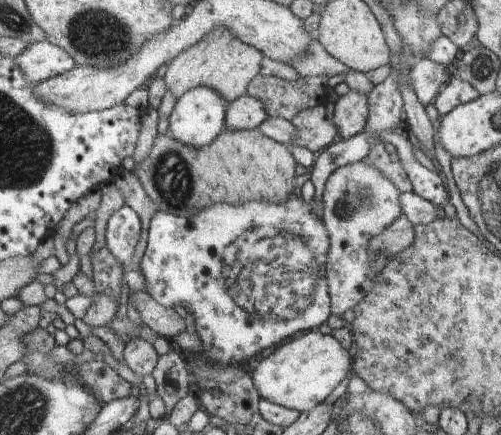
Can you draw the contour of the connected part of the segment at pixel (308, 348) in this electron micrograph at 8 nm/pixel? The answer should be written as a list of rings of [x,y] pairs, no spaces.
[[[312,330],[298,339],[287,341],[263,357],[253,369],[252,378],[261,398],[303,414],[313,411],[343,379],[351,377],[352,366],[352,350],[347,351],[337,337]]]

